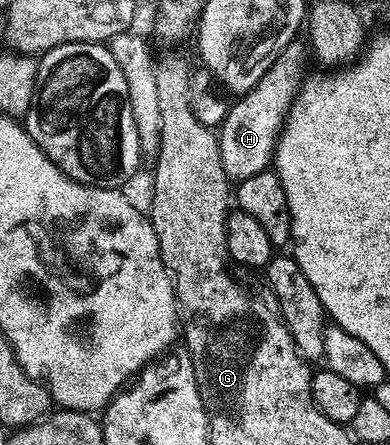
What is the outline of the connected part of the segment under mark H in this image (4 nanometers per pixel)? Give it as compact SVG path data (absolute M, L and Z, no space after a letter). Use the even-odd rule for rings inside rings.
M295 38L272 62L272 66L252 86L250 92L243 92L238 100L229 105L224 122L217 133L220 146L220 162L231 181L252 178L252 174L260 174L271 167L274 153L278 146L278 137L286 126L286 117L290 108L302 91L306 72L306 56L308 60L308 44L305 39Z

